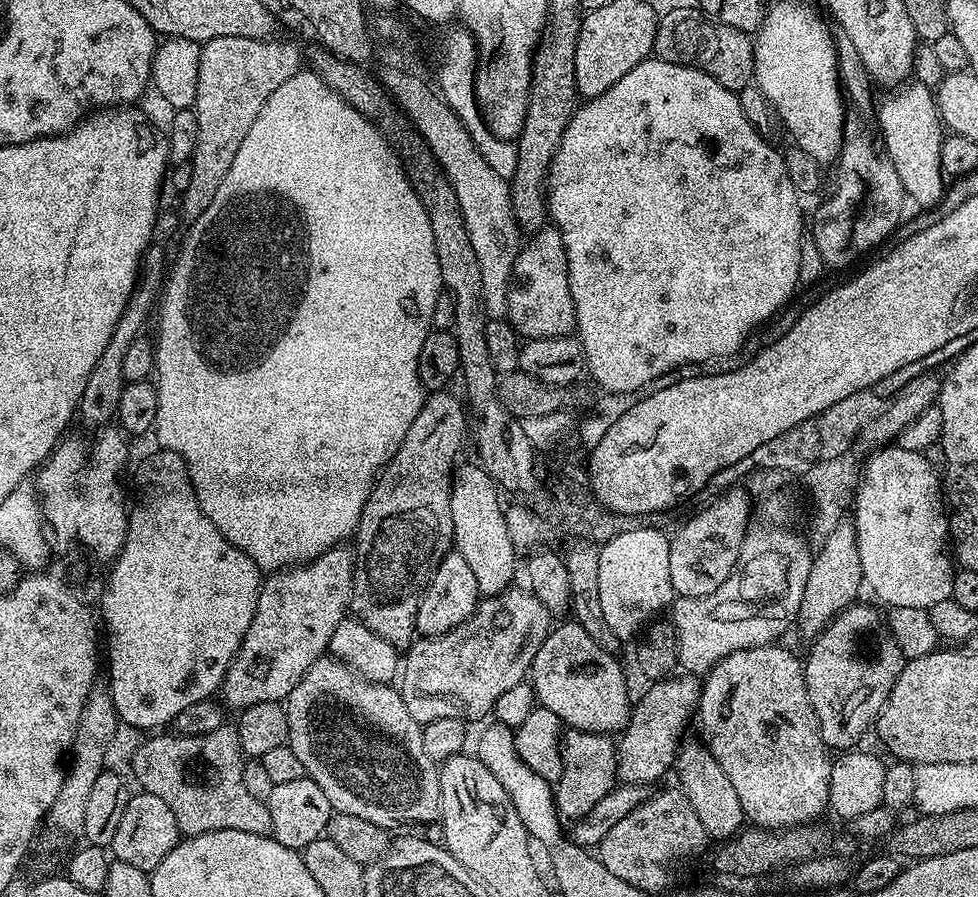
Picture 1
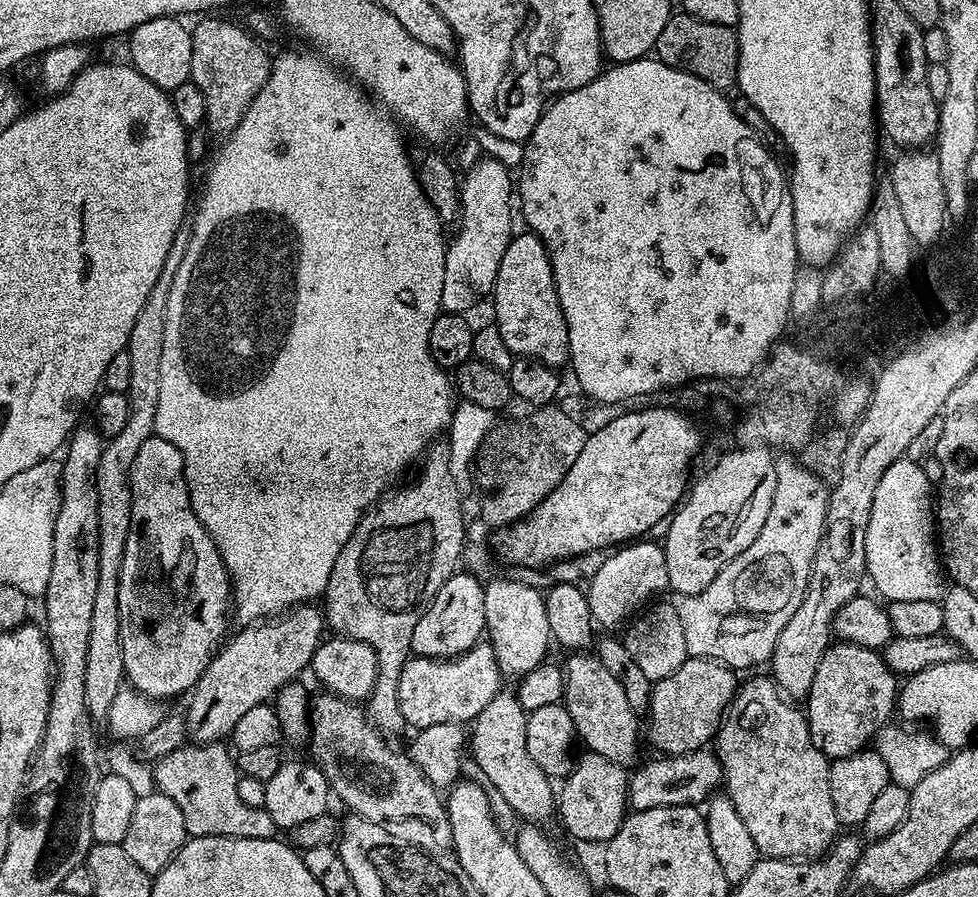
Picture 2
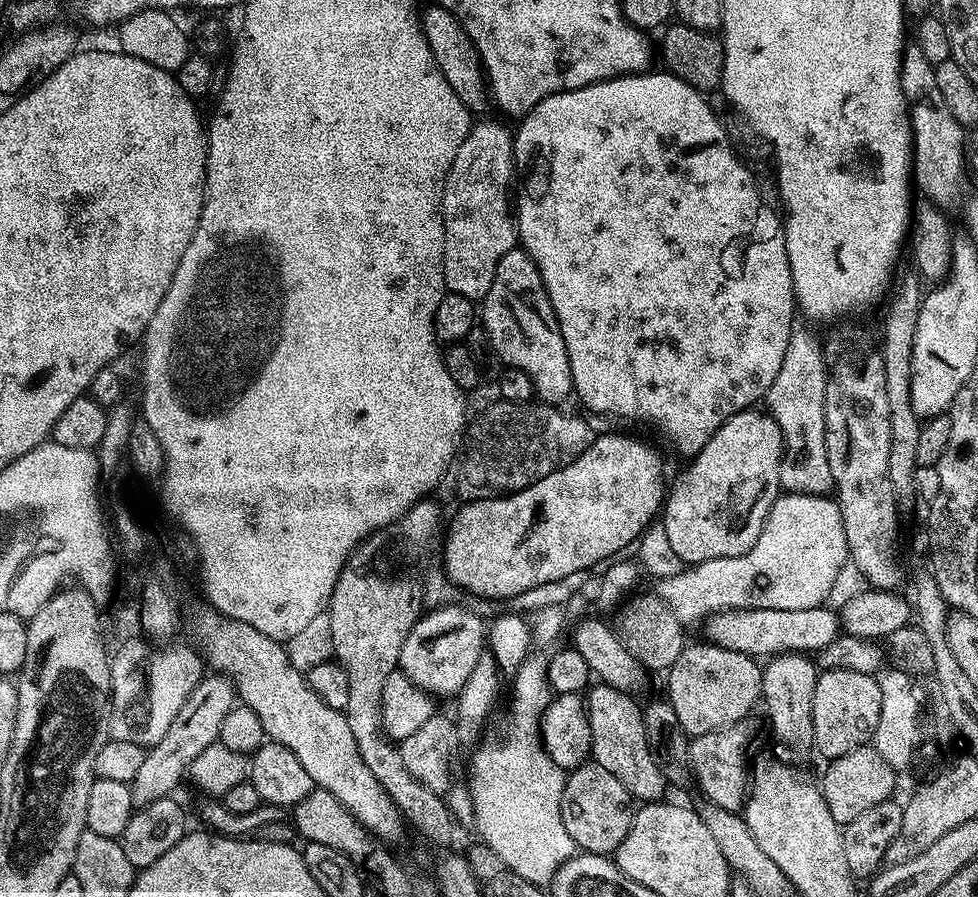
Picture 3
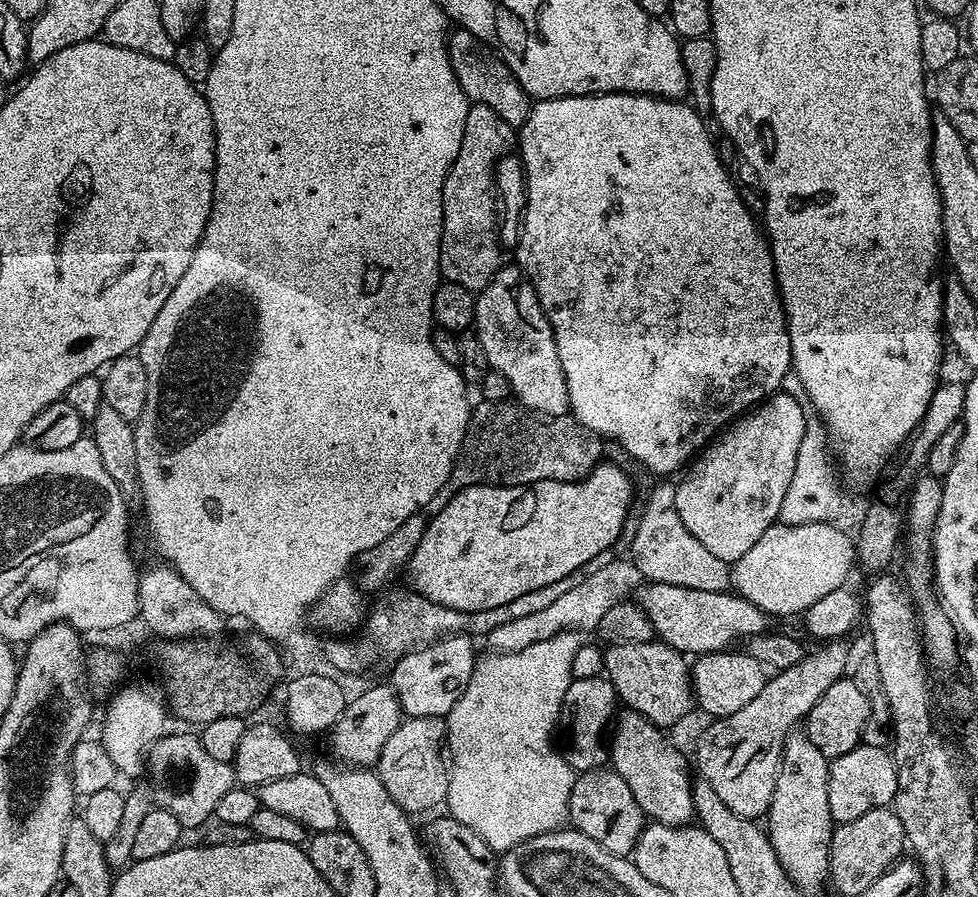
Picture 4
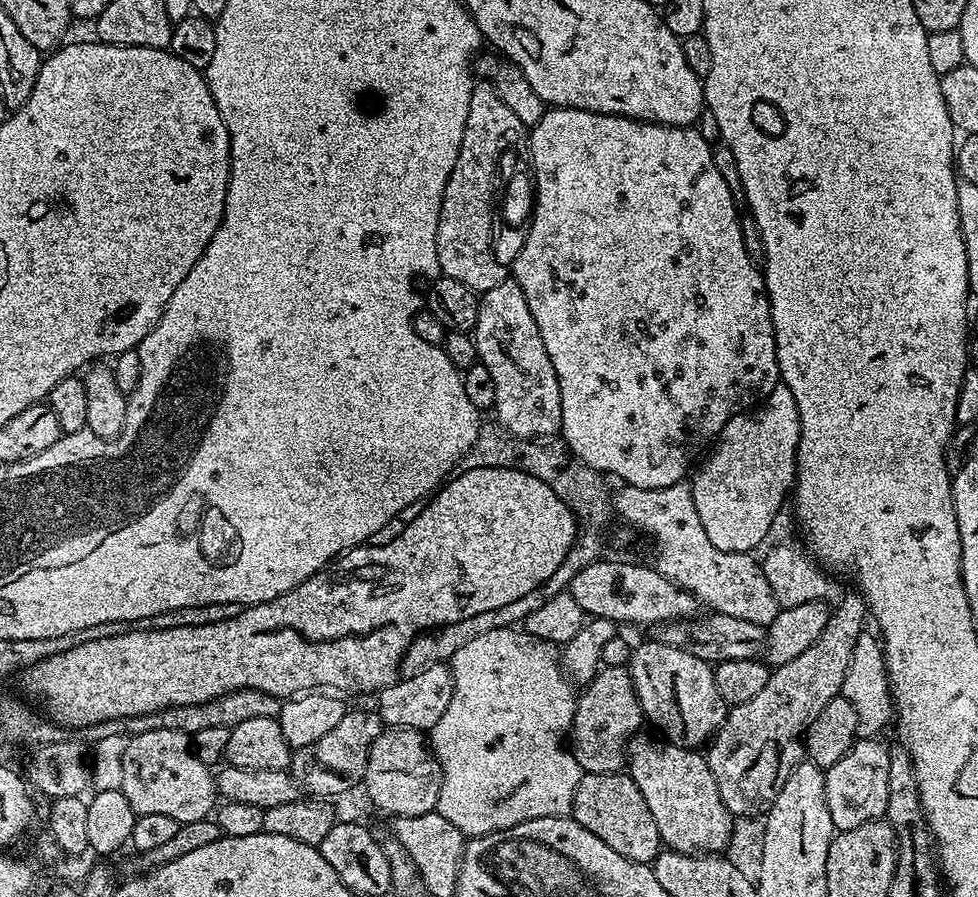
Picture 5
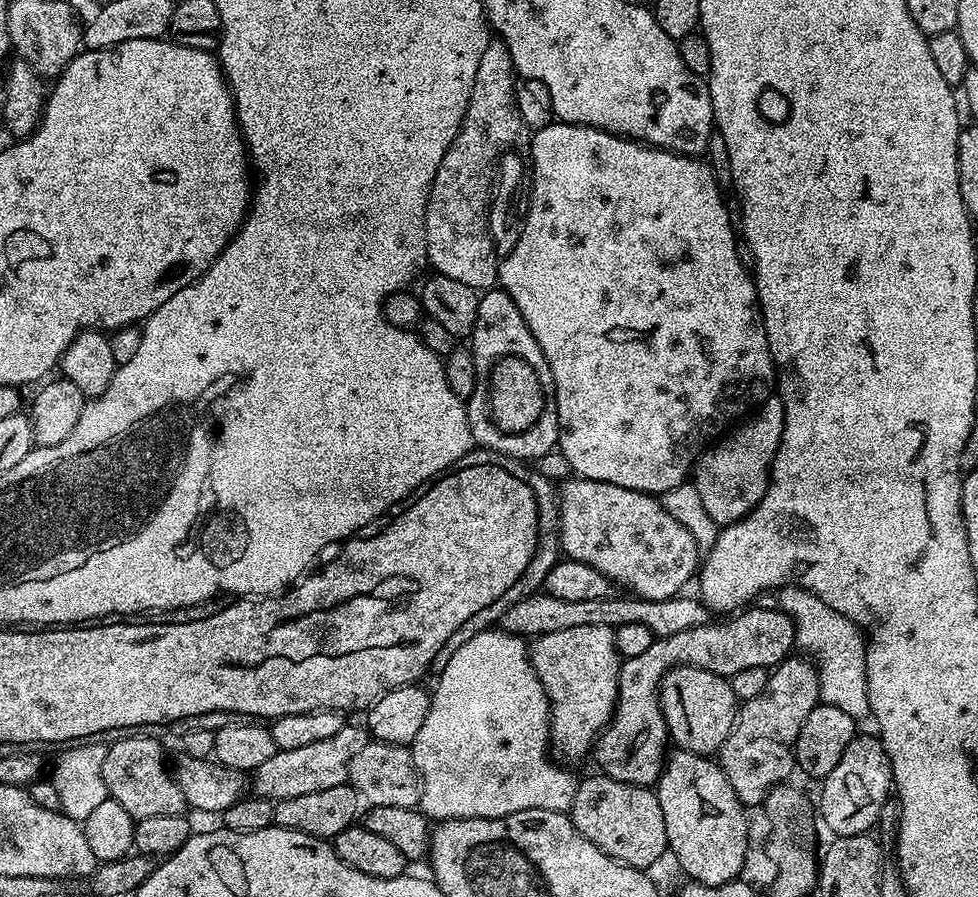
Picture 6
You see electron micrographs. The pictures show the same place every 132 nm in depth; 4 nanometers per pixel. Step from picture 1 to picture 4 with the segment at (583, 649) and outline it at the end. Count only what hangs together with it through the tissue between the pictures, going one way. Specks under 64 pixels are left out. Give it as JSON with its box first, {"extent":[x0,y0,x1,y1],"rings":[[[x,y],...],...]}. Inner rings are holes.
{"extent":[610,710,694,828],"rings":[[[631,710],[621,711],[615,717],[611,732],[610,767],[618,773],[622,782],[626,782],[626,786],[630,786],[630,794],[634,794],[634,802],[638,802],[645,817],[657,824],[669,824],[675,828],[687,825],[694,813],[692,780],[688,776],[688,764],[683,754],[670,741],[664,740],[665,733],[661,729],[642,714]]]}

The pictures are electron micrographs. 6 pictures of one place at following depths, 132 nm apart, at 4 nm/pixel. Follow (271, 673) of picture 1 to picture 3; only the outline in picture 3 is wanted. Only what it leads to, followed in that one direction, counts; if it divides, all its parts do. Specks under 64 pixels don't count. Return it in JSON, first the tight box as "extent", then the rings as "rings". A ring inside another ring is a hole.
{"extent":[131,674,237,808],"rings":[[[208,674],[208,677],[197,683],[196,688],[178,710],[178,718],[166,730],[162,742],[151,745],[144,756],[144,762],[138,774],[134,774],[131,782],[132,802],[136,808],[144,808],[150,802],[158,802],[162,798],[172,796],[179,786],[180,779],[189,775],[193,762],[206,750],[206,746],[217,743],[220,739],[222,722],[226,714],[237,703],[236,689],[229,677],[223,674]]]}

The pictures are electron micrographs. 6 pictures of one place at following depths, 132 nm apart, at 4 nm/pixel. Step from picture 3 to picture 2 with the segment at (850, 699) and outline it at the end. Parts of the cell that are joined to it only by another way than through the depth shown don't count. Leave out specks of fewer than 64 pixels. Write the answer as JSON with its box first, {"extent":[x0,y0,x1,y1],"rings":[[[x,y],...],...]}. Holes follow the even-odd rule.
{"extent":[806,642,898,760],"rings":[[[832,642],[822,654],[822,662],[818,662],[818,670],[814,674],[814,686],[810,686],[806,697],[806,715],[810,738],[822,754],[832,760],[841,760],[861,751],[864,744],[873,739],[881,728],[889,723],[888,715],[893,715],[898,704],[898,677],[883,662],[881,653],[875,648]]]}

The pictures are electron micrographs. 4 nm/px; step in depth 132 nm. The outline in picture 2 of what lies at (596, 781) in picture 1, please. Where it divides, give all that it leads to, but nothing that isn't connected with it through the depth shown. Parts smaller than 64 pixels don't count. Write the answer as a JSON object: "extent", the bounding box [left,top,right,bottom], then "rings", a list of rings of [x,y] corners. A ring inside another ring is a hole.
{"extent":[558,751,629,845],"rings":[[[590,751],[573,763],[571,772],[563,777],[558,788],[558,820],[576,840],[585,840],[588,844],[603,845],[622,826],[625,816],[629,815],[628,777],[629,773],[621,765],[602,758],[602,754]]]}

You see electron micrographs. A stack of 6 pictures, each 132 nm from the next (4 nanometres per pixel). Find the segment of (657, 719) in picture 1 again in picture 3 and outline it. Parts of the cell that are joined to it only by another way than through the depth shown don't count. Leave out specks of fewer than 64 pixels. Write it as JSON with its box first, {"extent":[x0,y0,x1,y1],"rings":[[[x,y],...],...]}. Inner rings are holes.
{"extent":[666,642,761,737],"rings":[[[707,642],[689,643],[682,654],[678,654],[678,662],[666,672],[666,698],[670,706],[674,706],[674,714],[678,714],[684,733],[689,737],[701,736],[741,723],[747,717],[744,715],[761,703],[761,671],[761,665],[753,657],[738,650],[726,650]]]}

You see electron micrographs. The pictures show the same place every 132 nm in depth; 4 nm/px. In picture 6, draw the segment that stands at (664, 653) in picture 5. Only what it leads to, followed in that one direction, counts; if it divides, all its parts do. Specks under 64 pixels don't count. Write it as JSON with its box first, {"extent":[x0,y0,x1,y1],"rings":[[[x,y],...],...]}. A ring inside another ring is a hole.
{"extent":[660,664,738,757],"rings":[[[683,664],[680,668],[671,668],[660,679],[660,709],[671,743],[676,743],[679,751],[711,757],[719,753],[734,726],[738,701],[729,677]]]}

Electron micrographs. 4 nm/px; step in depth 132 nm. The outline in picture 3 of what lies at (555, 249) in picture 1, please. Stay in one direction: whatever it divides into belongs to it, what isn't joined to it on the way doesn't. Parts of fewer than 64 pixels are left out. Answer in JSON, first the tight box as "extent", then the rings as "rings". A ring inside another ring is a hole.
{"extent":[482,246,573,406],"rings":[[[517,246],[502,254],[482,307],[482,327],[494,350],[507,367],[530,374],[536,396],[543,403],[556,406],[561,403],[559,400],[573,395],[570,358],[566,354],[566,342],[560,333],[554,306],[550,306],[538,266],[534,266],[530,254],[523,247]]]}

